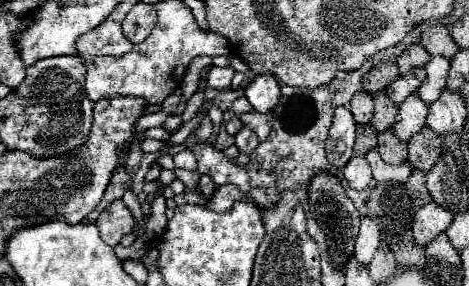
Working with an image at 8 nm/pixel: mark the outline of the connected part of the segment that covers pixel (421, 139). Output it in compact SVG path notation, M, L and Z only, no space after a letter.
M427 125L409 139L409 163L415 169L429 171L441 151L441 137L437 137Z

